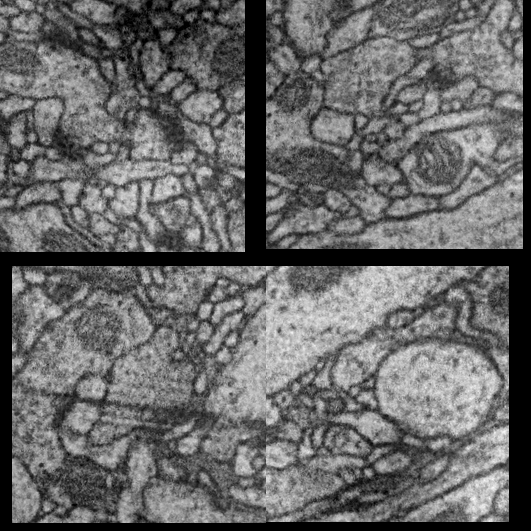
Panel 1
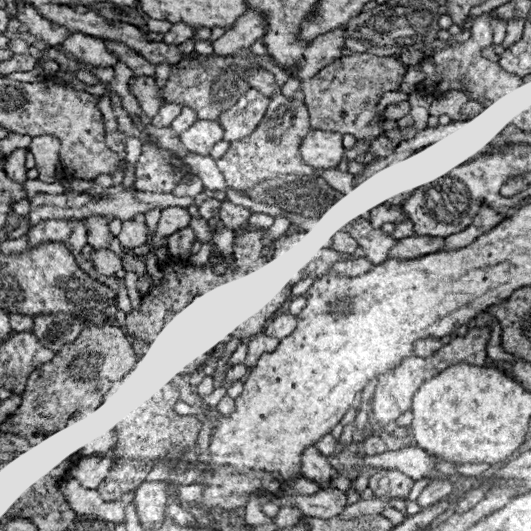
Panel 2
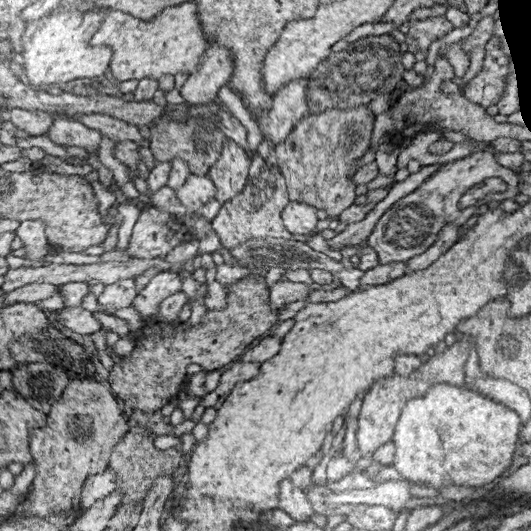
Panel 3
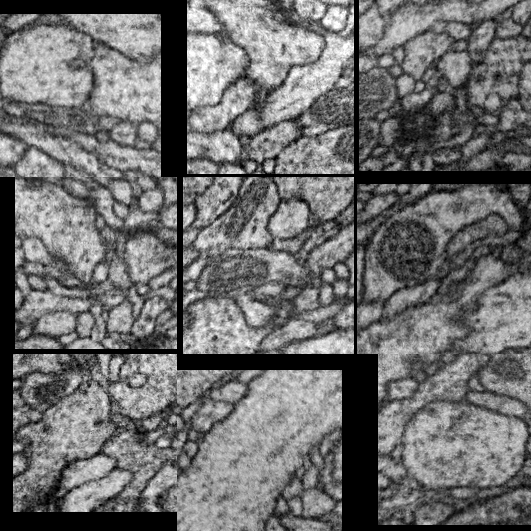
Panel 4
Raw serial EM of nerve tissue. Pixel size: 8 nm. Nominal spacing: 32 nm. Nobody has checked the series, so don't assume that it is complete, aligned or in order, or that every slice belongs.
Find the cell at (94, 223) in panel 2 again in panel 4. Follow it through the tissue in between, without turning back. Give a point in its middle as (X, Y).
(85, 323)

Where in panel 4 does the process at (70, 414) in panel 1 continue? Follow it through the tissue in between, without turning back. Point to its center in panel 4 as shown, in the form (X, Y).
(80, 502)

